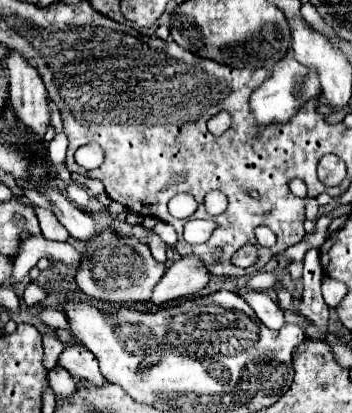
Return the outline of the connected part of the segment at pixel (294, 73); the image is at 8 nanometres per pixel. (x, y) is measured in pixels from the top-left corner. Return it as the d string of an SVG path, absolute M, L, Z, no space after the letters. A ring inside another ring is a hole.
M289 50L287 56L273 66L273 76L269 80L265 80L265 84L261 84L253 92L251 112L255 114L255 118L259 122L259 128L265 128L271 122L287 122L303 102L307 102L309 98L315 98L315 96L321 96L321 86L319 86L317 74L311 68L295 64L293 52ZM301 78L303 78L303 84L299 82ZM295 90L299 90L299 94L295 94Z

